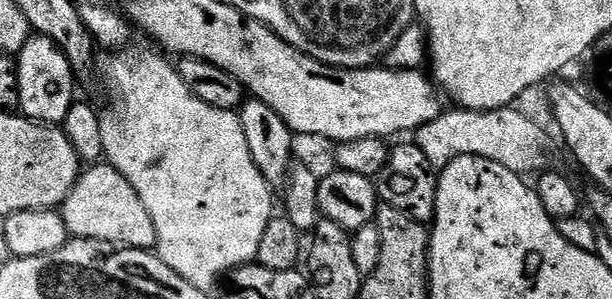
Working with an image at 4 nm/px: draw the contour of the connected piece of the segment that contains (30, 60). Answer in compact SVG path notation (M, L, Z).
M30 36L20 54L16 55L19 76L19 110L24 117L47 126L64 123L67 112L75 101L73 82L75 75L69 58L50 38Z

